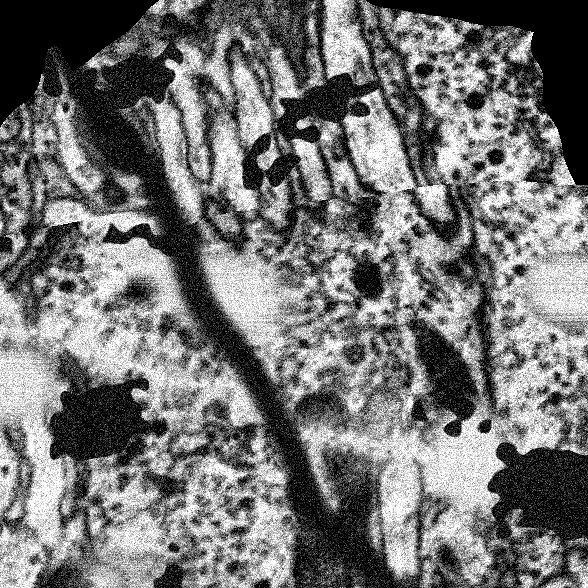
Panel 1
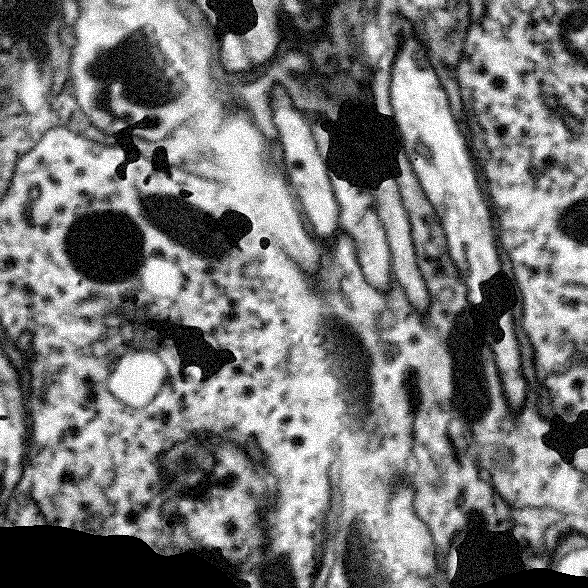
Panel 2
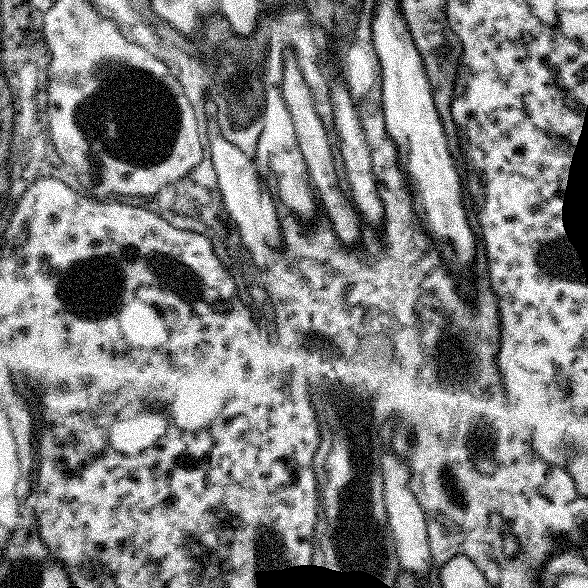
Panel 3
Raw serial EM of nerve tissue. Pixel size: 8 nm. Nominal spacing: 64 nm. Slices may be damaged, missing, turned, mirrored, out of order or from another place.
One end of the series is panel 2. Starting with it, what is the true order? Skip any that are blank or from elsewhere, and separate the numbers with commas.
2, 3, 1

